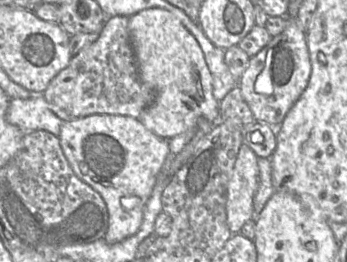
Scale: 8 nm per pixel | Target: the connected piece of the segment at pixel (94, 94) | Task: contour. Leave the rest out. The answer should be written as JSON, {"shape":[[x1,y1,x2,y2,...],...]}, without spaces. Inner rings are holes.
{"shape":[[107,16,98,38,76,55,41,94,52,112,68,122,94,114,138,118,154,100,154,91,140,78,126,16]]}

